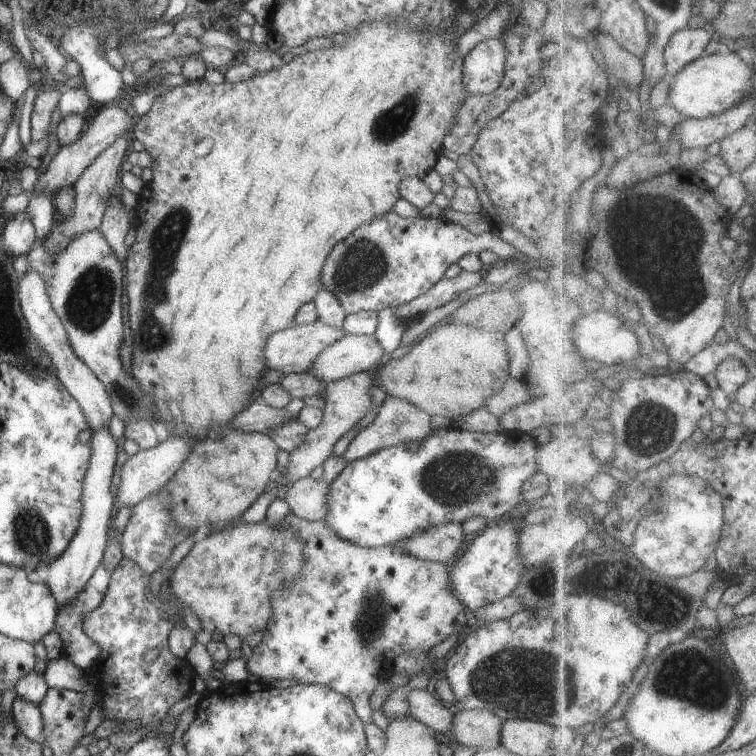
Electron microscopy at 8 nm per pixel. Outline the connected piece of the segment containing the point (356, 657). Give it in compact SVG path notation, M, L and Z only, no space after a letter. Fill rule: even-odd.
M293 513L288 514L286 519L288 526L294 530L294 540L302 542L302 554L306 556L306 565L303 569L302 578L296 580L296 582L288 582L288 586L284 586L284 590L276 590L272 596L272 618L266 626L264 638L262 642L259 642L258 646L252 648L252 656L246 662L246 668L248 672L252 672L258 676L258 679L274 679L274 680L298 680L299 684L310 684L324 686L333 689L335 692L346 696L353 705L356 715L366 724L372 723L373 710L370 707L370 697L372 696L380 677L384 674L384 666L390 664L395 657L400 654L410 654L410 652L426 652L432 647L440 644L444 639L449 638L451 635L458 635L464 631L464 624L467 622L466 614L464 611L465 606L460 603L460 600L452 594L450 590L450 570L448 565L440 562L432 562L430 560L418 560L414 556L410 556L404 548L400 546L382 546L376 548L362 548L362 546L356 546L340 536L336 536L336 532L332 532L328 528L328 524L324 521L306 521L295 516ZM306 588L312 588L312 596L310 594L300 594L300 590L306 590Z

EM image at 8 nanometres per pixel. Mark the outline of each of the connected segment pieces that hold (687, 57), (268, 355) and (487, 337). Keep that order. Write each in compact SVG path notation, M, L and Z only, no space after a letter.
M705 29L682 30L672 38L667 49L666 60L671 78L686 68L688 64L707 55L706 50L712 42L712 32Z
M320 321L308 325L294 326L285 331L274 332L267 339L266 346L264 346L266 368L280 371L285 375L289 373L306 373L312 368L314 358L324 348L328 348L330 344L340 340L345 334L342 328L326 326L326 324L322 324Z
M444 321L436 325L436 328L424 338L417 339L402 358L393 358L381 364L376 384L392 398L402 398L414 404L416 408L424 410L430 417L440 416L452 423L454 418L460 418L462 414L484 409L486 400L500 392L508 378L509 353L502 334Z

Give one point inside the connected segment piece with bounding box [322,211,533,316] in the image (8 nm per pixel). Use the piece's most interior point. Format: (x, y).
(392, 260)

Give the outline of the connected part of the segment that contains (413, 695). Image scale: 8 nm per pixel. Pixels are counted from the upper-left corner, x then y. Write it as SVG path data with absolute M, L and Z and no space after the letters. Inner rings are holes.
M414 689L406 696L405 703L410 707L408 714L412 718L426 724L434 732L450 736L455 710L441 701L440 697L430 694L426 689Z

